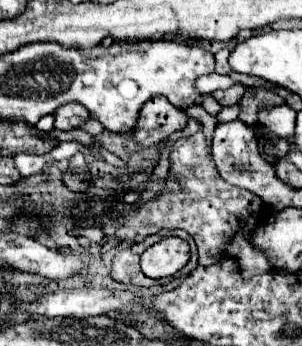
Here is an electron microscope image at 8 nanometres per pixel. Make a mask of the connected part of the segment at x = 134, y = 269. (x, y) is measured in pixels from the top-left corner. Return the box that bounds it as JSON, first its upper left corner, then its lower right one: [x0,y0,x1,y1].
[112,230,176,286]

